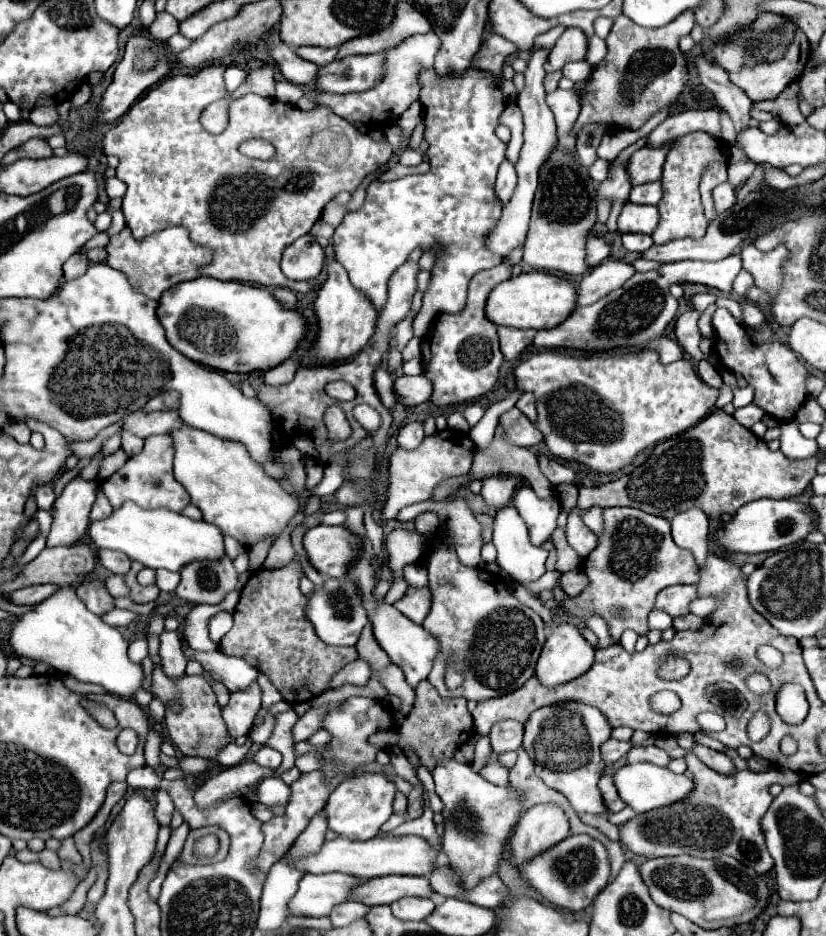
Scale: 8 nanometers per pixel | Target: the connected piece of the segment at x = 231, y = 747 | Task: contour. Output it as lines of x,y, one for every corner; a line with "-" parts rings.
247,738
244,745
238,746
235,742
230,742
217,755
216,762
219,765
231,767
240,763
247,755
253,742
251,738

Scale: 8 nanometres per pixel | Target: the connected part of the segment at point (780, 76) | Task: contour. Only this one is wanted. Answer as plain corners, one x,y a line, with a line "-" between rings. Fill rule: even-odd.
797,30
793,44
785,56
777,62
761,62
755,68
743,68
741,72
729,74
731,82
747,92
753,102
777,98
785,86
797,80
809,60
809,40
803,30
-
801,42
803,42
803,66
801,66

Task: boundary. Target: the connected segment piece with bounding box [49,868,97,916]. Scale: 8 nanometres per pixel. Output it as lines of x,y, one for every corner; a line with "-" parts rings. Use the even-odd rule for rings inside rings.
91,868
89,870
89,874
87,874
87,878
73,890
73,896
65,902
65,904
61,904
61,906
57,906
57,908
51,908
49,910
49,916
61,916
61,914
77,914
83,906
85,906
85,898
87,898
87,890
93,886
93,882
97,880
97,870
95,868

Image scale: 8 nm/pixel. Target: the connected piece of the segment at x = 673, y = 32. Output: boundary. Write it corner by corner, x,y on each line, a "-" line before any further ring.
683,12
675,22
655,30
641,28
627,16
615,18
607,36
609,54
593,68
587,82
575,84
581,96
581,114
575,132
593,122
639,130
655,112
675,104
689,80
687,60
679,50
679,38
681,34
689,34
694,25
693,12

